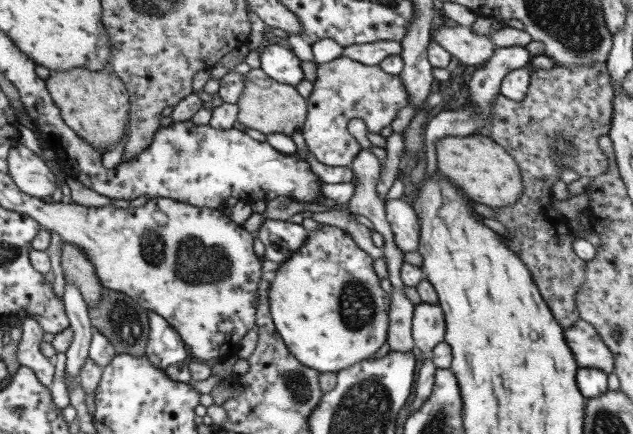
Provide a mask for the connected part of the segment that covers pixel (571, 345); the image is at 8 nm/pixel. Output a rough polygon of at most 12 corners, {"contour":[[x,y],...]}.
{"contour":[[578,318],[563,332],[578,368],[613,372],[612,353]]}

